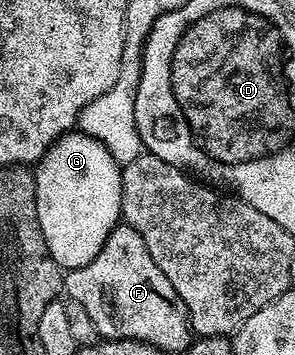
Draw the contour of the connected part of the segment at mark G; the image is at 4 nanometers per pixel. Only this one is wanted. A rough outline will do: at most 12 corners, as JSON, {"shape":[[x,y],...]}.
{"shape":[[65,133],[37,162],[51,258],[87,266],[122,219],[102,140]]}

